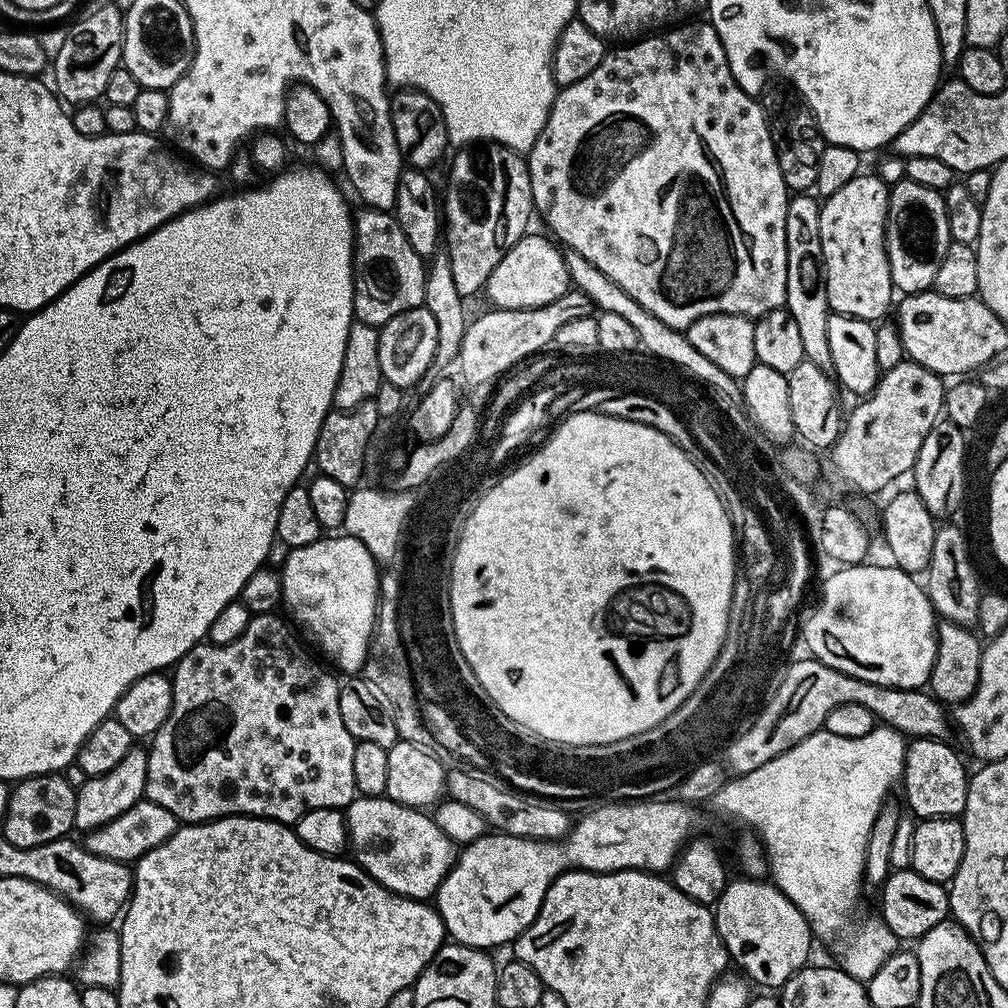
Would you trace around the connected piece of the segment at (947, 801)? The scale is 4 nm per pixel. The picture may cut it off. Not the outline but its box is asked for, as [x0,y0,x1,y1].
[902,736,969,820]

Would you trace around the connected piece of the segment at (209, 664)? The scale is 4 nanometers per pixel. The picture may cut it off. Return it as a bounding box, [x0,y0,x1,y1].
[144,614,358,826]

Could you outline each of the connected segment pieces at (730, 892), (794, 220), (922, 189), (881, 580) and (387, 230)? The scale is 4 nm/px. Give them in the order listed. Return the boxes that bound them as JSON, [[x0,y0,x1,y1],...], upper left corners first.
[[714,878,814,990],[784,194,832,372],[884,178,952,293],[802,562,938,689],[352,206,426,326]]

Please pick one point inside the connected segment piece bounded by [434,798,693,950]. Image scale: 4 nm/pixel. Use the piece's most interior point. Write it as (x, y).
(494, 890)

